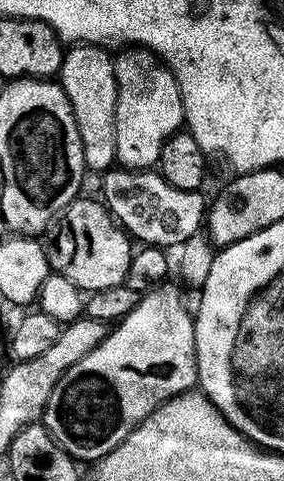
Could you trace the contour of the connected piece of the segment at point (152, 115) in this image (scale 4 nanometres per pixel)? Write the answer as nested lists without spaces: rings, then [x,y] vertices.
[[[129,46],[116,53],[113,61],[117,83],[115,106],[116,163],[123,168],[152,169],[161,159],[163,142],[182,131],[185,111],[181,91],[173,72],[160,56],[147,48]]]

